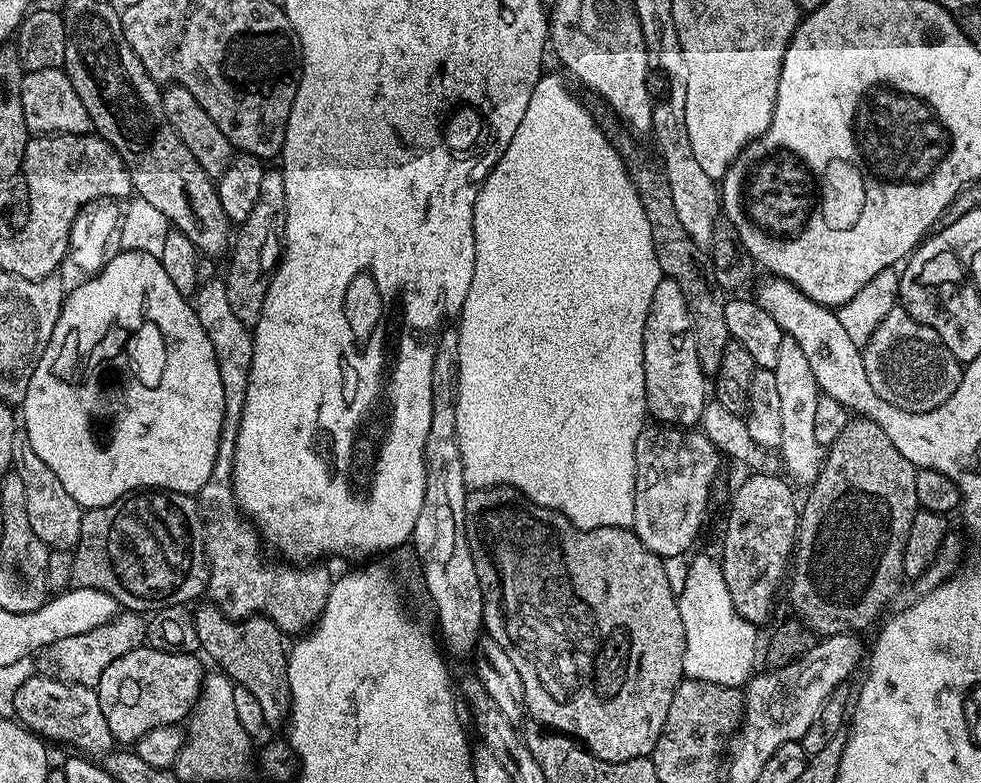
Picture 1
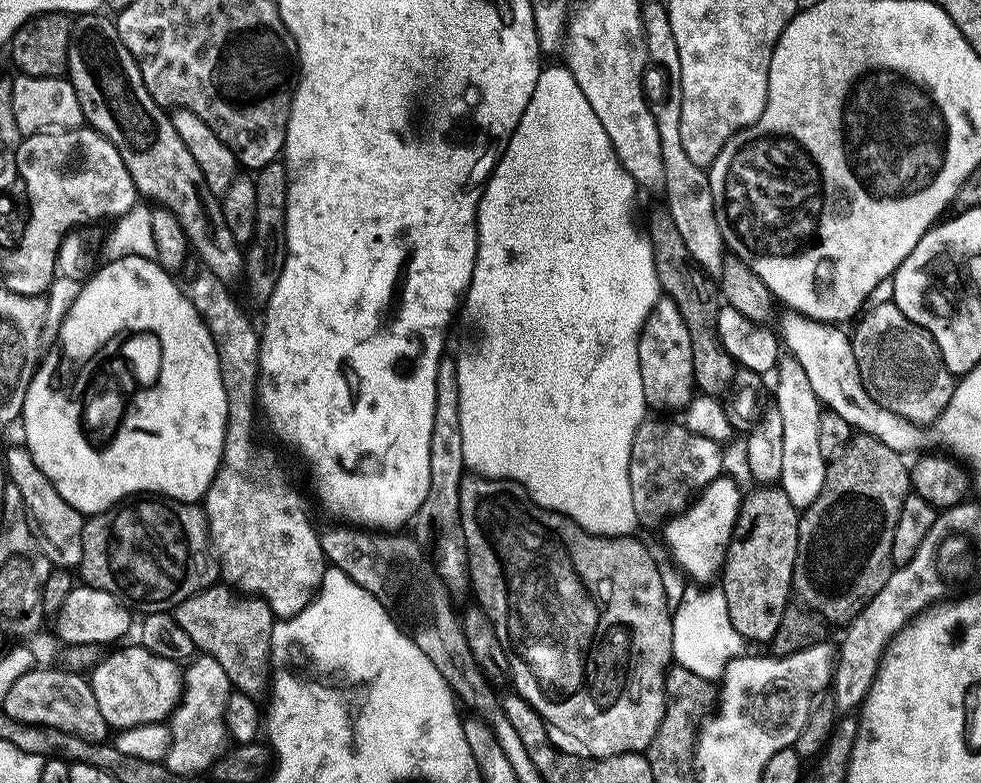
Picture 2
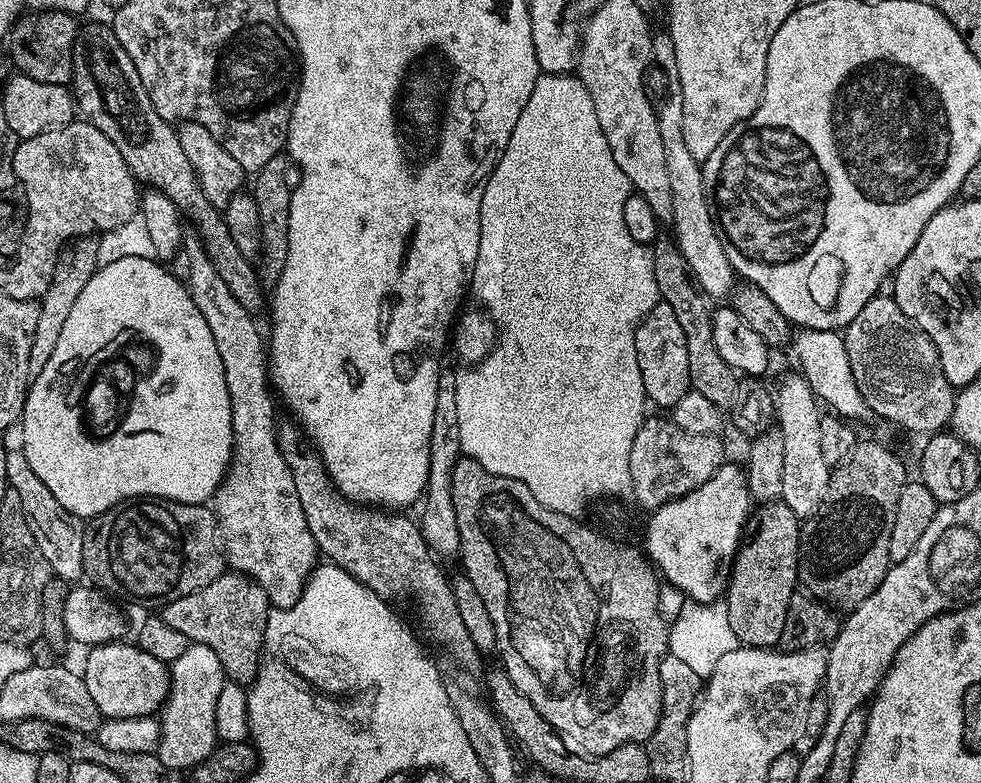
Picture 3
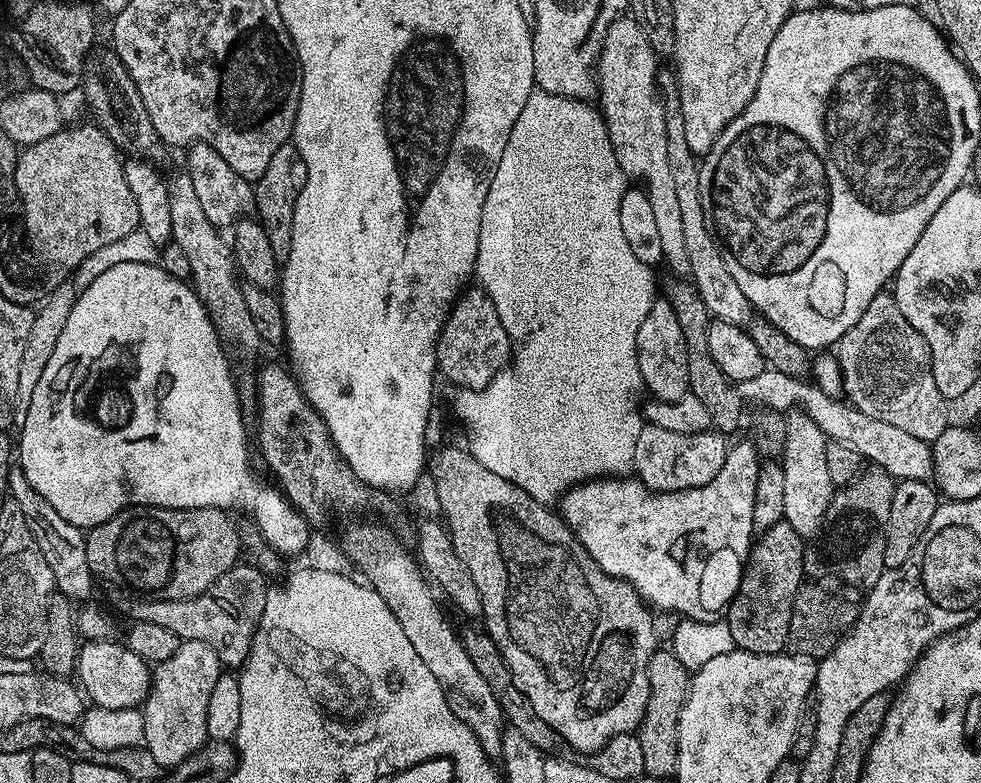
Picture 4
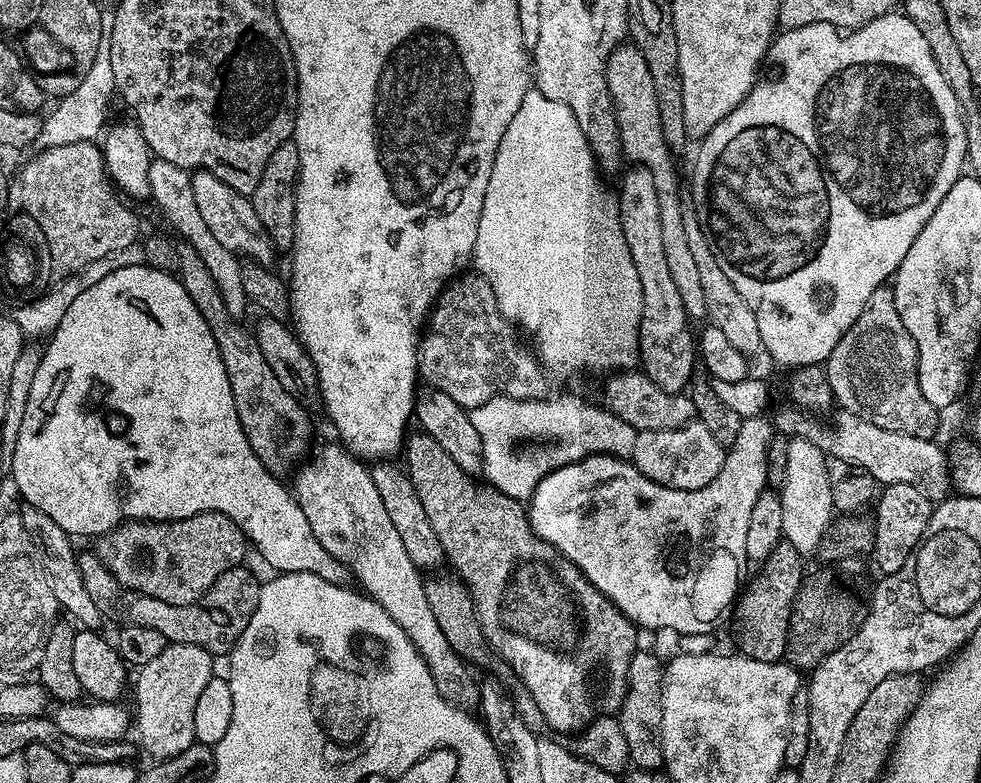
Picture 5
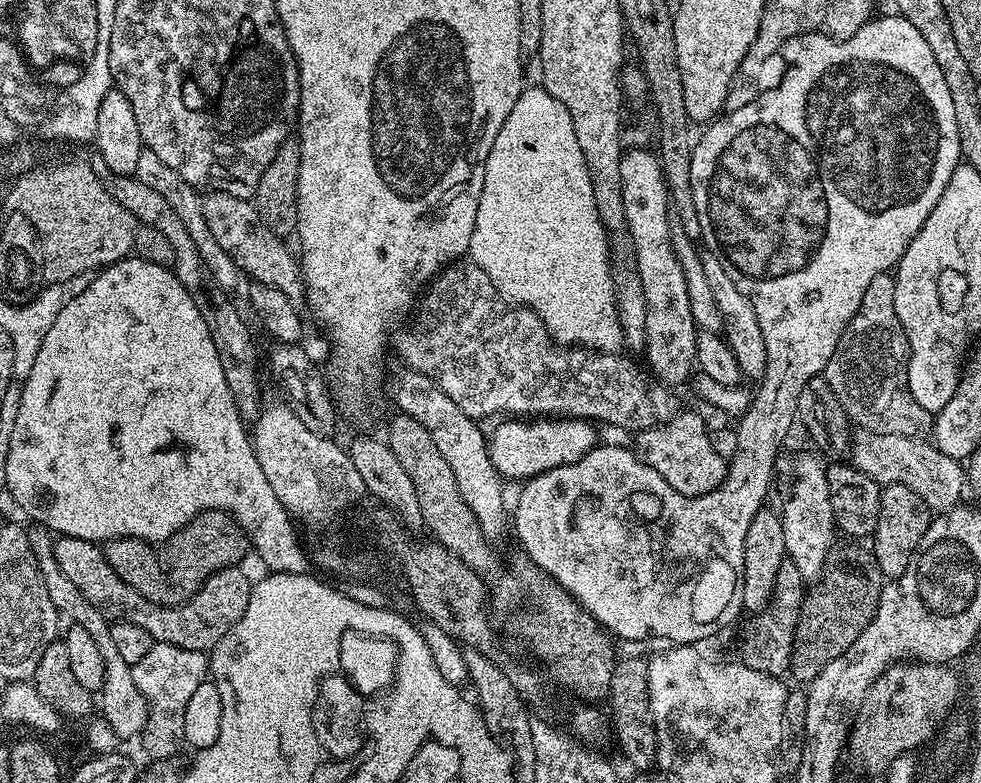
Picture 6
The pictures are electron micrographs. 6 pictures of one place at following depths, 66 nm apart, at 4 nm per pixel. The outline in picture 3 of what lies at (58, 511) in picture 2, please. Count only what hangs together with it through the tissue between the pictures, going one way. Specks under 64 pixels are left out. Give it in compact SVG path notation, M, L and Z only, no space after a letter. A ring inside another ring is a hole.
M9 451L6 458L6 474L8 487L18 490L18 499L22 502L26 522L34 534L34 542L38 542L38 550L42 550L46 558L51 575L69 582L81 579L84 576L82 542L85 530L81 517L70 514L70 510L66 510L62 502L58 502L58 498L50 494L46 482L42 482L42 478L38 478L38 474L30 470L30 462L26 462L23 451Z

